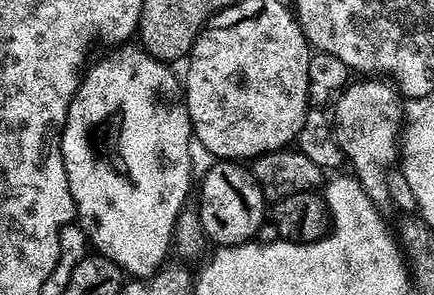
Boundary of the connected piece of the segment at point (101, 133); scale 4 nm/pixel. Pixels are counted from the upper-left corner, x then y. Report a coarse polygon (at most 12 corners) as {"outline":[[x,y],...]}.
{"outline":[[147,50],[82,75],[62,129],[77,225],[163,269],[190,190],[184,86]]}

